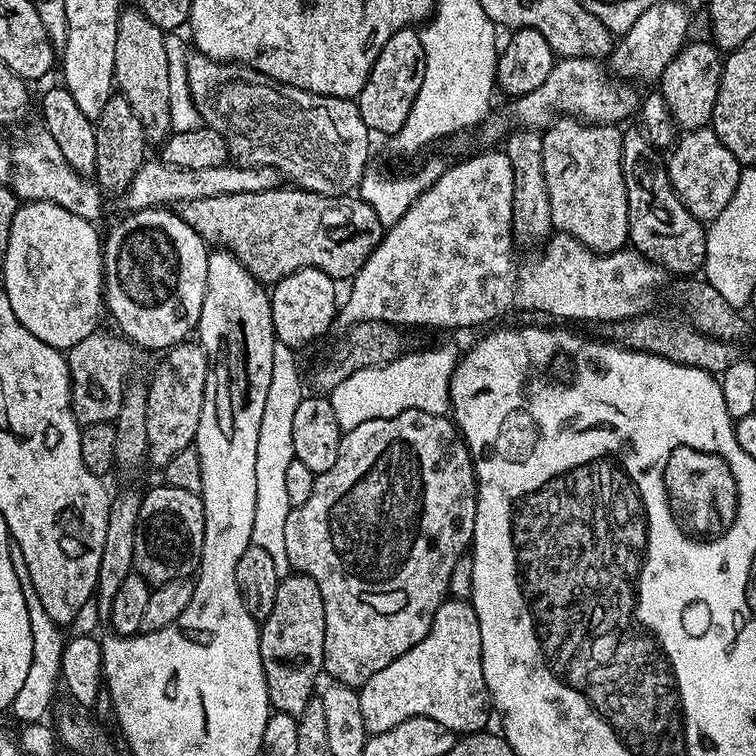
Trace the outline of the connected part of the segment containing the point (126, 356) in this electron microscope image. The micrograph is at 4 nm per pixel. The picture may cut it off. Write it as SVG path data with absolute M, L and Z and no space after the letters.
M97 330L82 338L82 342L78 342L73 348L67 349L73 407L83 425L115 421L124 405L124 390L130 383L128 375L132 372L137 349L131 340L120 334L115 335Z

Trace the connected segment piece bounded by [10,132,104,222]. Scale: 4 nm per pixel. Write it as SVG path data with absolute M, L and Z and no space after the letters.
M40 132L36 138L20 143L12 153L13 173L10 186L19 201L54 201L72 214L93 222L99 221L103 191L97 181L75 171L53 136Z

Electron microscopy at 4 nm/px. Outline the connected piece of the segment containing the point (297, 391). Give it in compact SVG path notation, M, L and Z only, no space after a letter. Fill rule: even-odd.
M277 342L274 346L274 366L270 378L270 394L266 394L266 408L260 413L261 430L258 434L258 458L256 459L256 481L258 502L254 506L254 530L252 543L262 546L272 558L274 566L284 570L289 567L286 554L286 518L294 505L286 492L286 468L296 459L294 452L294 410L298 410L306 389L300 385L300 374L296 370L293 349Z

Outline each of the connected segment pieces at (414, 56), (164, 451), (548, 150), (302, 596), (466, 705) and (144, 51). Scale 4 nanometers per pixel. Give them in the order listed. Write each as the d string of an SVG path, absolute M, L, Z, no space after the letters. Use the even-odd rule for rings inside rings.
M410 26L398 31L386 42L382 54L371 68L366 86L356 100L369 131L394 136L405 124L425 76L425 52L420 35Z
M185 342L167 349L165 360L156 374L156 378L148 384L148 417L146 418L149 435L149 461L165 466L180 450L186 450L194 444L199 419L206 407L204 395L210 392L210 359L199 342Z
M561 118L543 133L542 159L545 162L552 227L572 236L594 252L619 252L628 239L628 186L624 183L624 132L614 124L590 124L579 118Z
M303 574L285 575L274 598L274 610L262 621L260 653L268 678L271 707L297 718L313 703L312 683L324 672L326 618L322 590L314 578Z
M445 599L438 606L436 617L432 620L432 628L406 654L402 654L390 666L378 670L359 689L360 705L362 706L362 722L366 730L371 734L374 732L385 732L398 722L406 722L415 716L434 718L442 722L451 732L467 734L487 729L488 708L490 712L490 697L488 695L488 678L482 670L482 634L478 622L478 614L472 608L467 599Z
M141 12L138 16L120 13L118 38L114 50L116 67L115 87L119 95L127 98L134 112L145 126L145 138L149 145L160 146L173 131L170 116L170 81L166 58L165 29L154 26L154 22Z

